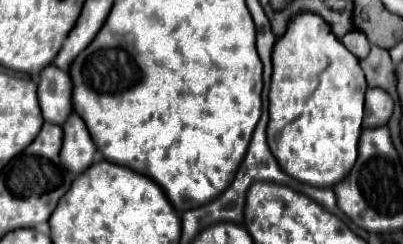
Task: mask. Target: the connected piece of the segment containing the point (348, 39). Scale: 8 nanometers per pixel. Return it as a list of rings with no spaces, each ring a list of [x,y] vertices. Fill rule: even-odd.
[[[359,30],[347,32],[347,34],[341,38],[341,42],[343,42],[357,58],[365,58],[365,56],[369,54],[369,48],[371,48],[367,36],[365,36],[363,32],[359,32]]]

